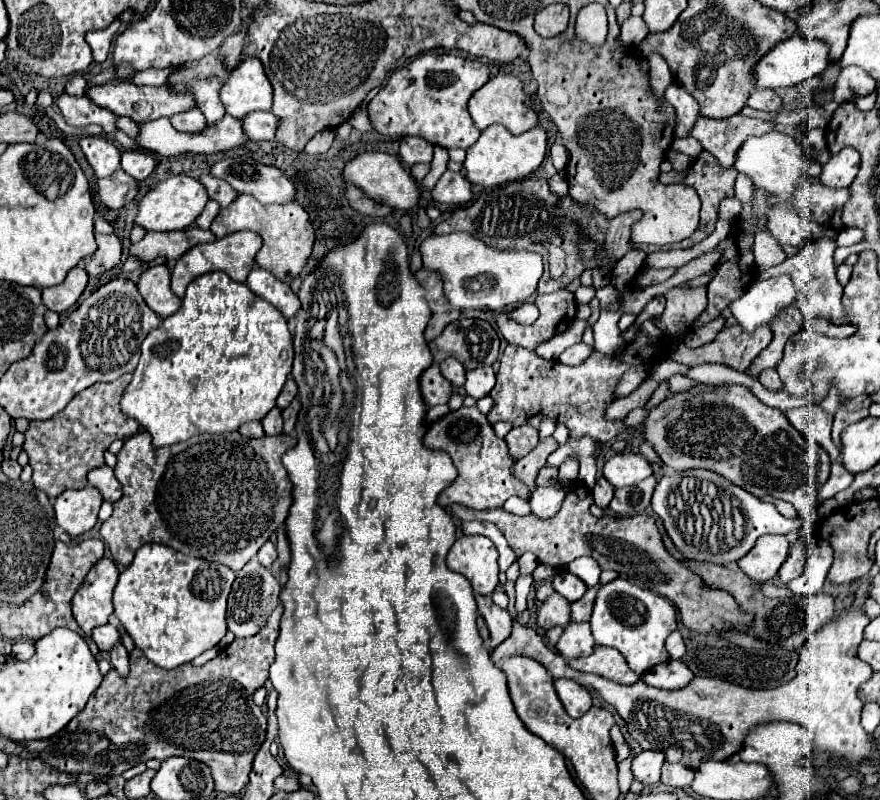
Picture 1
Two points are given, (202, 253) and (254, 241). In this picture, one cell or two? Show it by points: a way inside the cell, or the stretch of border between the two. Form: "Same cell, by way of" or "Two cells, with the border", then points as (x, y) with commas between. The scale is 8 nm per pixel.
Same cell, by way of (224, 259)

